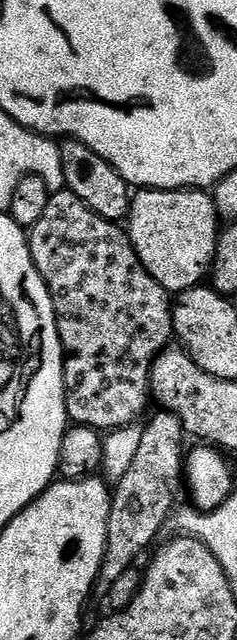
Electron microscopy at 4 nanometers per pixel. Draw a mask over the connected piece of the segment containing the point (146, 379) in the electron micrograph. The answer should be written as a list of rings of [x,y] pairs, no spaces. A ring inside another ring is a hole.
[[[60,190],[51,193],[49,197],[46,207],[42,210],[42,215],[35,220],[34,227],[29,227],[28,241],[30,243],[30,255],[40,272],[40,276],[45,280],[47,288],[50,289],[50,295],[54,301],[54,311],[58,317],[58,335],[62,341],[62,353],[66,363],[64,368],[66,416],[71,423],[79,426],[90,426],[99,432],[118,430],[121,426],[132,425],[138,417],[141,419],[147,413],[146,405],[151,405],[150,364],[156,360],[156,356],[160,351],[171,345],[174,338],[172,298],[168,291],[144,268],[140,256],[134,250],[134,245],[130,243],[129,233],[119,223],[109,222],[100,216],[96,216],[96,212],[92,212],[92,208],[88,208],[88,204],[84,204],[84,200],[77,198],[71,190]]]

